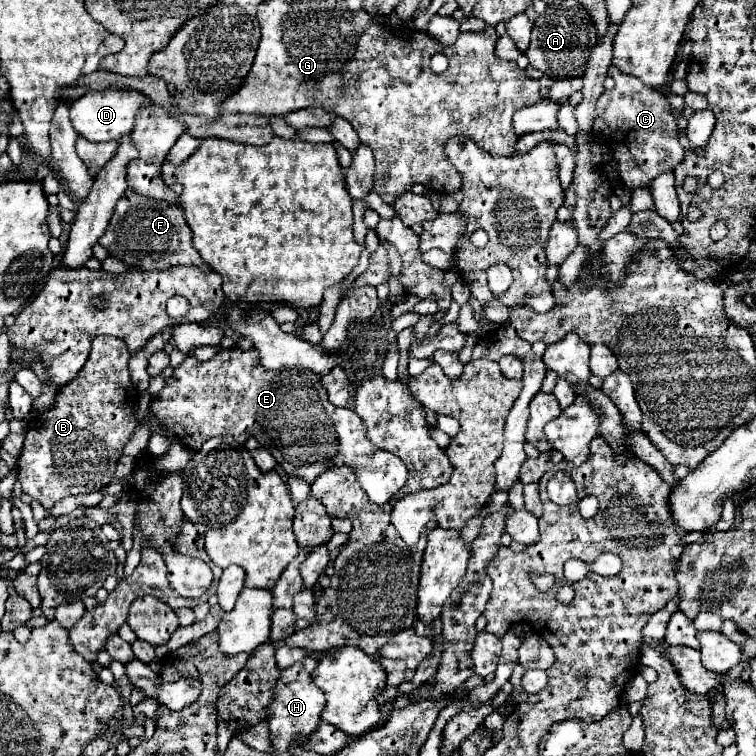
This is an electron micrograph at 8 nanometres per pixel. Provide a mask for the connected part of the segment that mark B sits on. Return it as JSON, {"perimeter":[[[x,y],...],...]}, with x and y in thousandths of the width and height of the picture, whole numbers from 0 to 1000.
{"perimeter":[[[155,446],[123,448],[118,475],[104,491],[104,496],[94,507],[81,512],[81,517],[75,520],[73,536],[65,544],[38,554],[33,589],[22,610],[25,636],[30,644],[30,652],[52,663],[62,676],[83,657],[120,652],[149,636],[149,626],[152,626],[157,604],[163,602],[163,591],[171,583],[176,567],[181,565],[181,552],[179,552],[181,517],[171,501],[171,485],[168,485],[171,472],[173,470],[163,448],[155,448]]]}

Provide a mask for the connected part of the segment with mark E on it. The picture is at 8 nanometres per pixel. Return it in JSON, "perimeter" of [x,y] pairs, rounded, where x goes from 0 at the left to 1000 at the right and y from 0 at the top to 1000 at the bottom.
{"perimeter":[[[292,462],[271,480],[247,472],[205,522],[200,544],[253,594],[266,594],[279,578],[306,575],[319,589],[329,578],[337,578],[380,628],[403,634],[409,642],[435,618],[470,615],[478,626],[488,626],[491,620],[504,626],[507,620],[507,668],[538,634],[533,610],[525,602],[504,597],[485,581],[485,567],[470,544],[435,533],[419,493],[401,485],[356,491],[345,483],[337,462],[306,462],[306,467],[303,462]]]}

